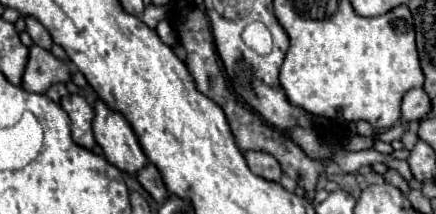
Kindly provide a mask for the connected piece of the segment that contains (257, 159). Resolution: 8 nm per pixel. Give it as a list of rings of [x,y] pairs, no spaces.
[[[244,151],[244,159],[250,167],[250,171],[254,175],[260,175],[268,181],[280,181],[282,177],[282,169],[280,169],[280,163],[270,155],[270,153],[264,153],[264,151]]]

